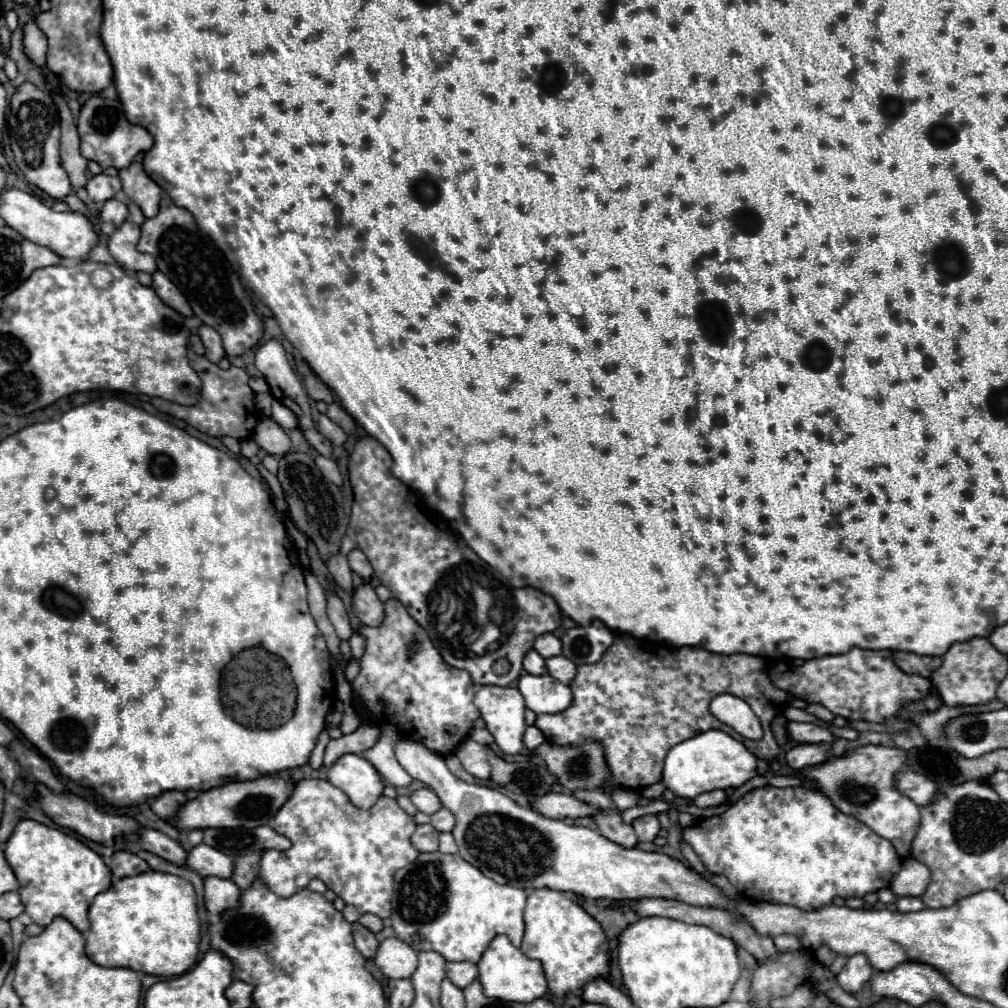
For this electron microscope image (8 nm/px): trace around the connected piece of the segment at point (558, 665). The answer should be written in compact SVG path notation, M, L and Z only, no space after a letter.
M557 655L557 657L549 657L547 661L547 671L551 677L559 679L561 683L571 683L575 679L575 671L577 671L577 665L571 663L571 659L563 657L563 655Z

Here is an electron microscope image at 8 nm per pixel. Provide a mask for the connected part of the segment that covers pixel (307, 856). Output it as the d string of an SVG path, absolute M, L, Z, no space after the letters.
M303 779L295 783L293 795L273 817L271 827L293 841L289 851L263 851L261 853L261 881L279 897L291 897L303 891L311 879L321 879L337 897L353 905L359 913L373 913L381 919L391 915L391 891L395 871L413 863L419 851L411 845L415 821L407 815L395 799L381 797L369 811L357 809L343 791L323 779Z

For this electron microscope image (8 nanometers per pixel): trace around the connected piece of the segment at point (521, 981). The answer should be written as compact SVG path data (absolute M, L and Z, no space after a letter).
M497 935L489 947L485 949L479 967L479 981L483 983L483 993L493 999L515 1001L515 1003L531 1003L547 993L547 979L539 961L525 957L517 947L511 945L507 935Z

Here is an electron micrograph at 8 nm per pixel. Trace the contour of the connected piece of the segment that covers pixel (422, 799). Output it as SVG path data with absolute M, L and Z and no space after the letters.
M421 787L421 789L413 791L413 793L411 793L411 801L413 801L413 805L415 805L419 811L423 811L423 813L427 813L427 815L433 815L435 811L441 809L439 797L437 797L435 791L431 791L429 787Z

